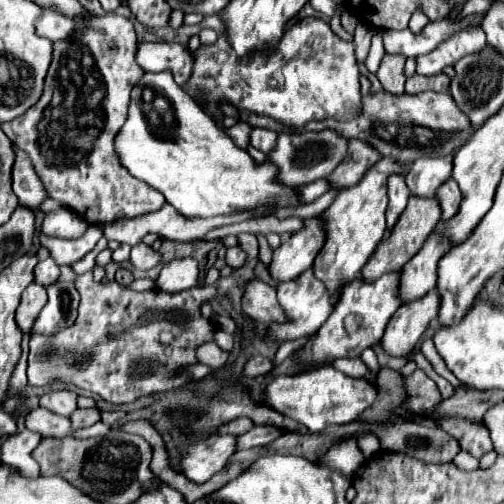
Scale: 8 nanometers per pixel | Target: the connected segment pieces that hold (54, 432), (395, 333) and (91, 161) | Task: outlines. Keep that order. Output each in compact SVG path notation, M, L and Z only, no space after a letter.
M35 408L25 416L25 428L41 436L69 436L73 432L65 416L57 416L45 408Z
M431 290L419 300L405 302L391 316L385 334L381 338L381 348L389 356L409 356L421 334L435 320L439 310L439 296Z
M117 14L91 16L85 26L75 28L75 34L67 42L61 40L53 44L53 62L45 78L45 92L39 102L23 116L13 118L13 122L1 124L9 140L29 154L49 192L49 198L63 202L67 208L75 210L93 224L155 212L165 204L165 196L161 196L161 192L149 188L149 184L141 184L141 180L125 172L125 166L117 160L117 152L113 148L113 140L121 130L121 124L125 124L125 116L129 112L133 84L137 84L137 80L141 80L145 74L135 62L135 48L135 28L129 18Z

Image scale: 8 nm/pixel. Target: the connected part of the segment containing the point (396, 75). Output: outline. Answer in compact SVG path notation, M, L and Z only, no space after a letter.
M385 52L379 70L377 70L377 78L381 80L383 88L391 94L403 94L405 90L405 58L403 56L389 56Z

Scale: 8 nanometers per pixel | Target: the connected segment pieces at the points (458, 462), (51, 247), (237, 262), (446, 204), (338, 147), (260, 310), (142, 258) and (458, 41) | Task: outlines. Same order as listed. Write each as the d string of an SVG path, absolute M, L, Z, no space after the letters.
M459 452L455 458L453 458L453 464L463 470L463 472L475 472L479 468L479 460L469 456L467 452Z
M91 226L85 236L75 238L75 240L61 240L61 238L49 238L45 234L41 234L41 246L45 246L51 256L55 258L55 262L59 266L73 266L75 262L79 262L89 250L93 250L93 246L97 244L97 240L101 238L101 228Z
M233 246L233 248L227 248L227 264L233 266L233 268L241 268L245 264L245 252L239 248L239 246Z
M449 178L445 184L441 184L441 188L437 188L437 200L443 212L443 220L449 220L451 216L457 214L459 210L459 202L461 202L461 192L459 186L453 178Z
M325 128L321 132L301 132L301 134L281 132L277 146L267 156L267 160L279 168L281 182L291 186L305 186L313 180L331 176L337 164L341 164L341 160L345 158L347 148L349 140L345 140L345 136L337 136L337 132L333 132L331 128Z
M257 278L245 284L241 308L243 308L243 314L247 314L249 318L257 320L263 326L285 320L283 308L279 306L277 296L275 296L275 288Z
M137 244L137 246L133 246L129 260L139 270L151 270L151 268L155 268L163 260L163 256L161 256L161 252L155 252L147 244Z
M479 26L467 28L467 30L451 36L449 40L441 42L433 52L417 58L417 74L433 76L437 72L443 72L447 66L457 64L457 60L461 60L461 56L481 52L481 48L485 48L485 46L487 46L485 32L481 32Z

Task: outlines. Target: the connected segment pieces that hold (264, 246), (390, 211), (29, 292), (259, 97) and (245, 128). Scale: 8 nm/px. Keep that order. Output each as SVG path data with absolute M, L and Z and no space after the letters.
M257 235L257 240L259 244L259 259L265 264L265 267L268 269L269 264L272 260L273 251L268 245L267 239L263 235Z
M393 174L387 180L387 196L389 196L389 206L387 206L387 228L393 228L397 222L397 216L403 212L409 200L409 188L405 184L405 174Z
M33 282L22 293L20 304L15 313L15 321L23 332L31 332L31 326L41 312L41 308L47 304L47 290L45 286Z
M303 18L295 22L273 56L249 56L249 60L237 60L225 44L225 36L219 36L215 44L203 44L193 52L193 76L185 84L185 92L205 96L209 108L205 108L217 122L225 116L221 102L229 102L239 110L249 110L257 116L267 116L285 124L287 128L303 128L313 120L353 120L361 114L361 84L359 66L355 60L355 42L341 40L327 22L319 18Z
M238 121L235 125L225 129L225 133L235 142L236 146L246 150L249 144L249 134L252 127L242 121Z

